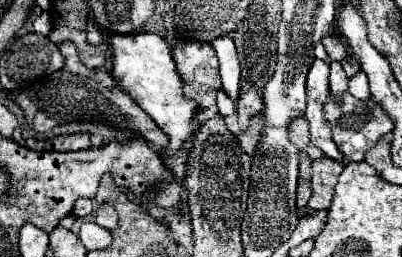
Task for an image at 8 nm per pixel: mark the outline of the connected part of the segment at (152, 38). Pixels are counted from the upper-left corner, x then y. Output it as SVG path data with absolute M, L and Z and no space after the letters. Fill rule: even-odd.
M91 17L87 21L87 41L93 47L99 47L103 43L109 43L111 51L111 77L119 89L129 93L133 101L147 111L153 121L169 135L169 147L163 149L165 155L173 155L181 149L183 141L189 139L193 127L191 121L195 117L197 103L189 101L181 93L181 77L175 69L175 61L171 55L169 45L161 35L155 33L131 33L131 35L119 35L119 33L107 33L101 29Z

